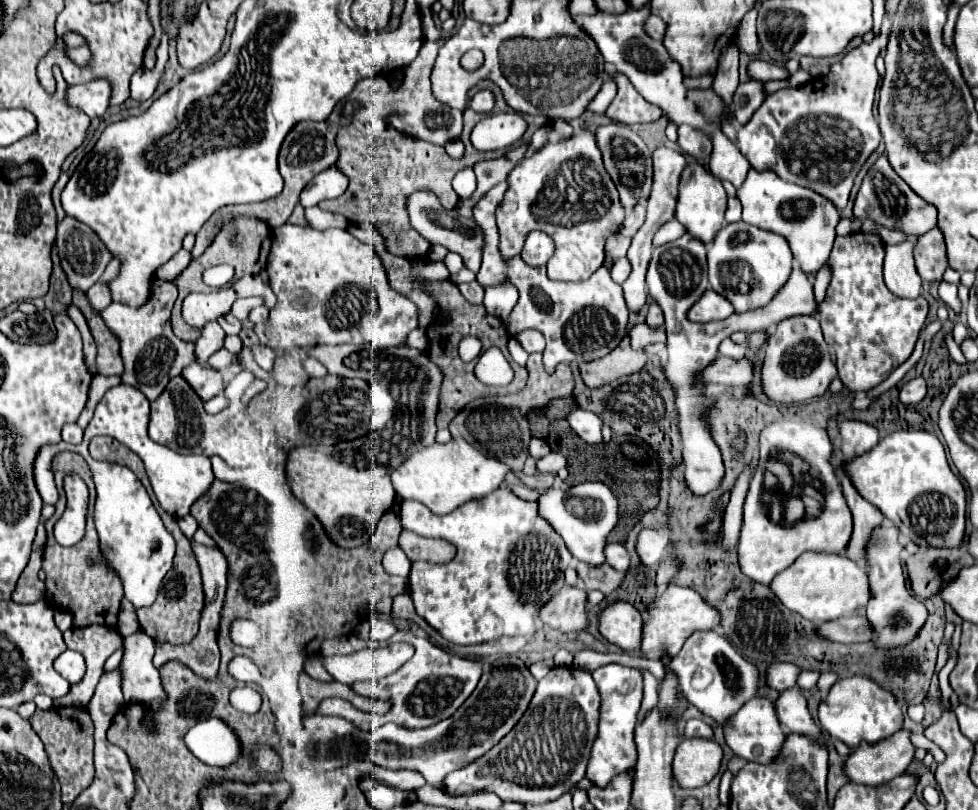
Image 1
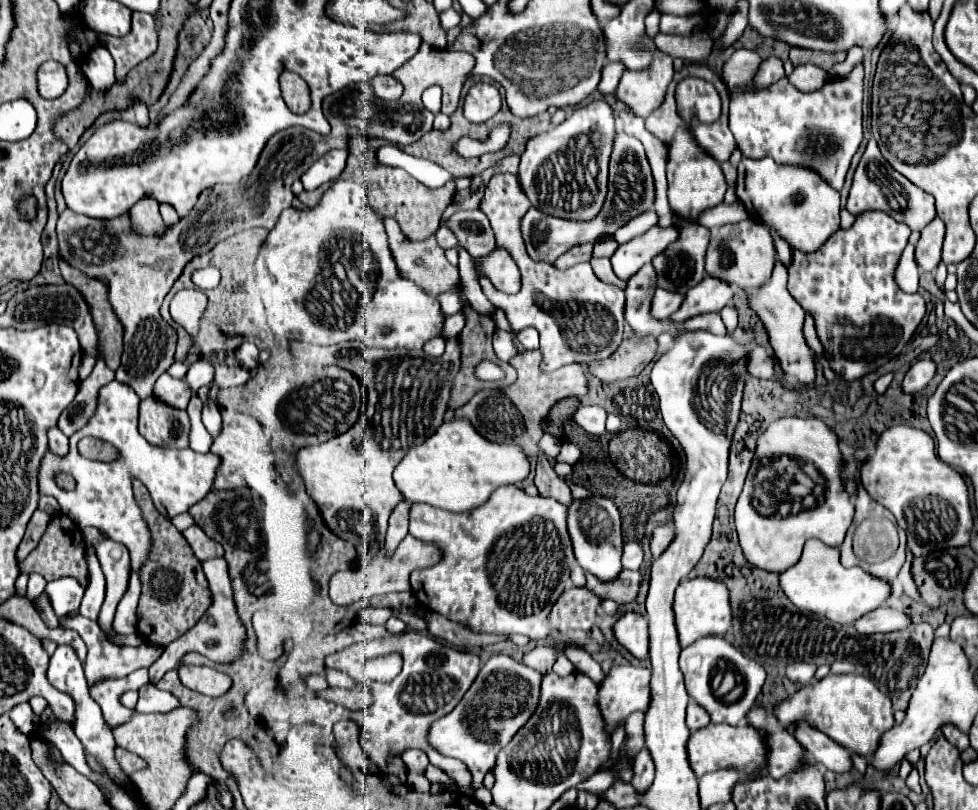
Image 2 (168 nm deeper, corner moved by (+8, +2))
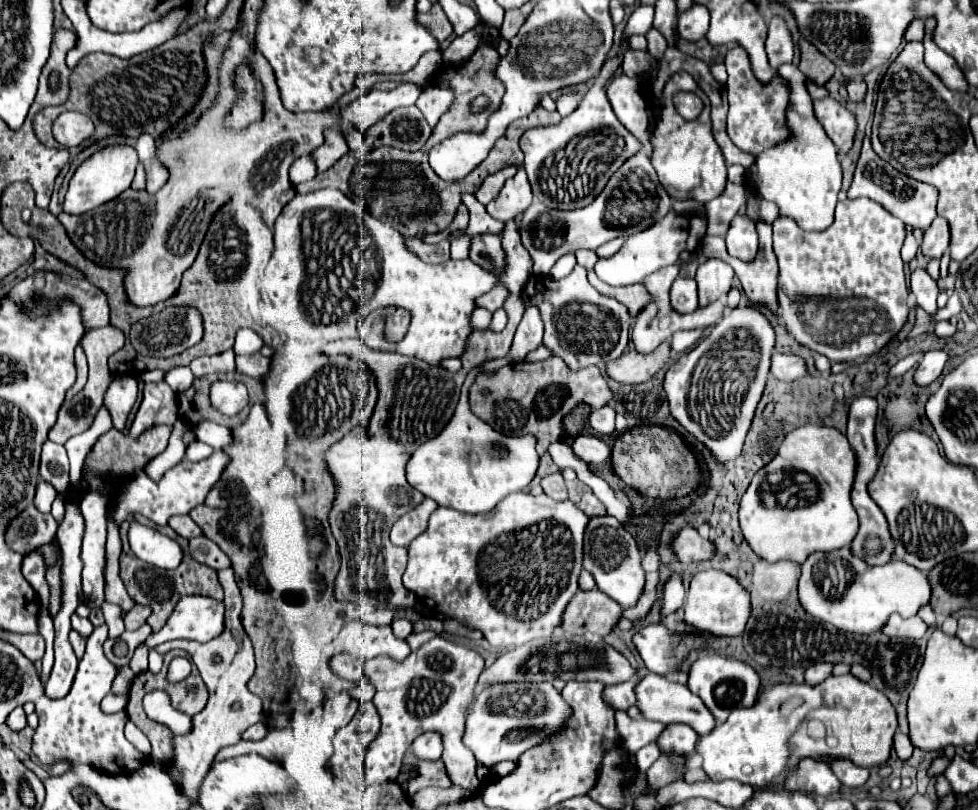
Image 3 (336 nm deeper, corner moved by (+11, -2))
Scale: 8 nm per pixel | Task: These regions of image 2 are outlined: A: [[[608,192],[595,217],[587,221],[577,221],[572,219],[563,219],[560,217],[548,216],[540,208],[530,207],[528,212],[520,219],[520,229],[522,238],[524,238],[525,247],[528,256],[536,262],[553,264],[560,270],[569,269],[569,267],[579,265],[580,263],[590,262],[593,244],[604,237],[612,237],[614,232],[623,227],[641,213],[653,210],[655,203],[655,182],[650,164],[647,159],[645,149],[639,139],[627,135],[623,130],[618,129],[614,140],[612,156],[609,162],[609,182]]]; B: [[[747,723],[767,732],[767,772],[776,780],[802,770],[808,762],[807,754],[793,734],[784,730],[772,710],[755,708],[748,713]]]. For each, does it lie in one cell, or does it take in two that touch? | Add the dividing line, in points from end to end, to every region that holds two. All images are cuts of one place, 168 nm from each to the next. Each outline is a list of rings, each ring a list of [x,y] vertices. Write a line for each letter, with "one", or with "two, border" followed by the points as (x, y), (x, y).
A: two, border (593, 243), (585, 241), (572, 246), (553, 264)
B: one

